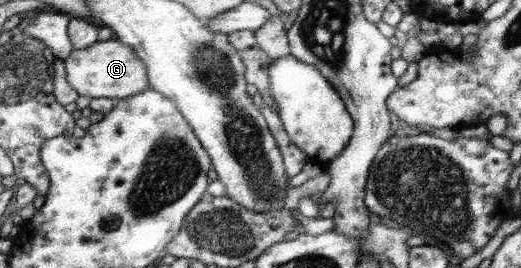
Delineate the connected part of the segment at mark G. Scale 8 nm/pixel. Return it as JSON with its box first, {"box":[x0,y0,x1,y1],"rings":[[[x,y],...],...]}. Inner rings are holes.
{"box":[64,38,150,99],"rings":[[[114,38],[95,42],[91,47],[73,50],[64,60],[67,82],[79,96],[91,99],[127,99],[150,88],[145,64],[131,46]]]}

